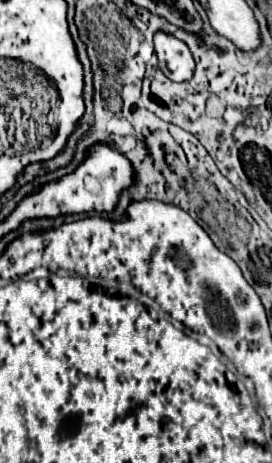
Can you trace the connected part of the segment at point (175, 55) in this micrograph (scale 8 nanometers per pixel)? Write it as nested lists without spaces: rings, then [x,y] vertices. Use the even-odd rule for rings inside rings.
[[[157,31],[153,41],[159,57],[159,69],[171,81],[189,81],[195,73],[195,61],[189,47],[165,31]]]

